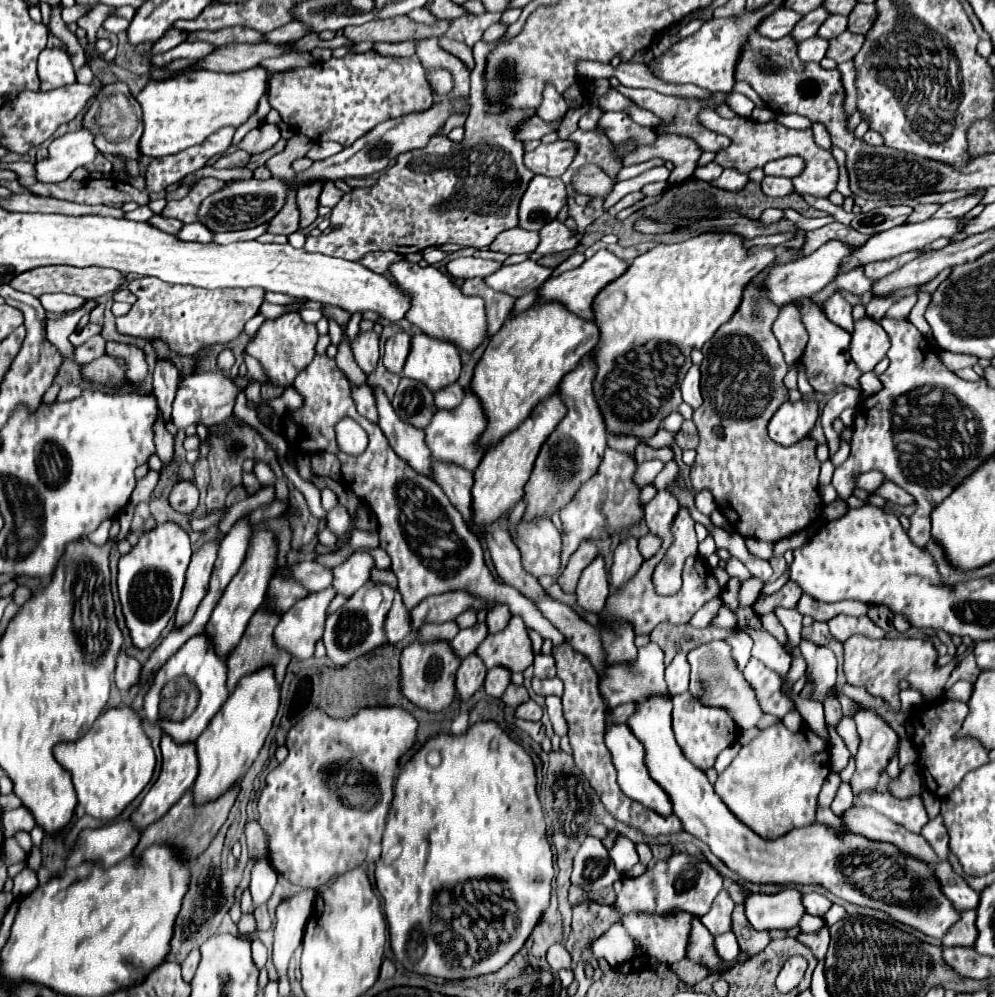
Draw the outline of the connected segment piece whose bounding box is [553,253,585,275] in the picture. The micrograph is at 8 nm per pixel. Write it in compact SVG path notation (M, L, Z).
M575 253L575 255L571 255L567 261L563 261L563 263L553 271L553 275L559 275L559 273L563 273L563 271L567 271L567 269L573 269L573 267L579 267L583 261L585 261L585 255L583 255L583 253Z

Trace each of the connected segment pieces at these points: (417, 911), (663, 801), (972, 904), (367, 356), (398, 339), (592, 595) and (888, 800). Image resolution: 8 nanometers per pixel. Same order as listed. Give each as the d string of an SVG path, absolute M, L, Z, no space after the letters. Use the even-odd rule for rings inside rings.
M477 721L475 725L471 725L465 733L461 735L451 735L451 733L443 733L443 735L435 735L431 737L411 759L409 763L401 765L397 771L397 781L395 781L395 793L393 793L393 801L390 803L387 814L387 827L383 833L383 853L381 853L381 861L377 863L375 869L375 883L377 889L383 897L383 909L385 909L385 917L389 923L389 933L391 933L391 947L395 953L395 961L401 963L407 971L415 971L415 973L427 973L433 977L443 977L443 979L465 979L465 973L477 973L477 975L485 975L491 973L493 969L501 969L519 949L521 945L527 941L527 937L531 935L535 923L539 921L543 909L549 905L549 897L551 897L551 881L553 881L553 853L551 853L551 845L547 841L547 829L545 829L545 819L543 819L543 809L541 809L541 801L537 795L537 777L535 777L535 765L531 755L517 743L513 741L505 729L497 723L497 721ZM488 877L501 877L501 881L505 881L509 885L509 891L513 893L513 901L517 901L517 911L519 911L519 923L509 939L509 943L501 943L497 945L497 949L487 955L485 959L479 959L475 965L471 967L461 967L461 965L449 965L445 961L445 951L441 949L441 945L437 945L435 937L431 935L431 913L429 913L429 901L433 901L433 893L437 891L450 890L458 884L463 884L467 879L488 879Z
M609 723L605 733L605 743L607 743L609 751L613 753L613 765L617 769L617 781L621 785L621 791L629 793L631 799L643 803L645 807L649 807L657 813L671 815L673 803L669 801L669 795L665 791L661 791L661 785L657 785L657 781L653 781L653 777L649 775L649 769L645 765L645 747L633 735L633 731L627 725L621 725L621 723Z
M941 861L933 867L933 875L939 881L941 891L945 893L945 897L953 903L953 907L957 911L965 911L965 909L975 909L979 895L967 885L967 881L953 873L949 861Z
M359 331L351 343L355 361L369 375L379 361L379 335L373 331Z
M397 333L397 335L387 339L385 351L383 351L383 357L381 357L387 371L391 371L391 373L401 373L403 371L405 359L409 355L409 341L411 341L409 333Z
M599 555L599 557L583 571L583 575L581 575L581 579L579 579L575 605L581 607L583 611L601 613L607 595L609 595L607 571L605 571L603 557Z
M865 791L857 797L857 803L863 807L871 807L897 825L909 829L911 833L919 833L921 827L929 821L925 805L919 795L911 795L905 799L893 797L889 791Z

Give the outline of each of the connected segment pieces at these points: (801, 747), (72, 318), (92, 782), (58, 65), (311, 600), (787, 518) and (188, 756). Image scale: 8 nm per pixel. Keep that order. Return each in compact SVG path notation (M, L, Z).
M779 723L779 725L763 729L763 733L759 733L751 743L741 747L733 763L717 777L715 791L739 821L743 821L757 835L765 839L775 839L775 837L781 837L783 833L789 833L791 829L815 823L817 795L827 775L829 775L827 741L819 739L809 729L807 732L791 733L783 723Z
M73 311L73 313L67 313L63 315L61 319L47 319L47 339L69 359L73 361L73 353L75 353L75 347L71 345L69 341L69 335L75 331L79 319L83 317L83 311Z
M131 707L105 709L83 737L71 743L57 743L53 755L71 771L79 805L97 819L117 817L145 789L155 767L151 741L143 731L141 717Z
M59 47L41 51L37 73L41 77L41 91L51 91L75 83L75 69L71 63L71 55Z
M333 589L311 591L307 597L297 601L293 609L281 615L275 627L275 645L291 653L295 659L309 659L315 651L315 643L321 639L325 625L325 609L335 597Z
M769 269L759 271L743 289L743 301L735 315L717 329L717 333L701 347L703 363L701 363L701 393L703 405L693 413L693 421L699 429L701 443L697 447L697 459L691 467L691 483L695 491L703 487L711 489L717 507L723 511L727 521L737 529L737 533L745 537L755 537L759 541L775 543L783 537L789 537L805 527L809 527L815 519L821 517L823 501L819 497L819 461L815 457L817 441L805 437L801 443L791 447L781 447L771 441L767 435L767 421L771 419L771 409L779 407L789 399L787 387L783 385L783 377L789 371L789 365L783 359L779 343L771 331L773 321L779 315L779 305L769 299L769 291L765 285L757 281L765 281Z
M163 735L161 739L161 751L163 751L163 769L157 777L157 781L153 783L153 787L149 789L149 793L143 797L141 805L133 811L131 815L131 823L137 829L145 829L147 825L155 823L157 819L161 819L181 797L185 791L191 789L195 777L197 777L197 755L195 755L195 743L185 743L185 745L177 745L169 735Z

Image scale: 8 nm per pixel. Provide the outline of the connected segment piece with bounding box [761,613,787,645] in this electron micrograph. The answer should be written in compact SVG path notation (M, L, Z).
M767 613L767 615L763 615L763 617L761 617L761 623L763 623L763 629L765 629L765 631L769 631L781 645L785 645L787 635L785 635L783 625L781 625L779 619L775 617L775 613Z

